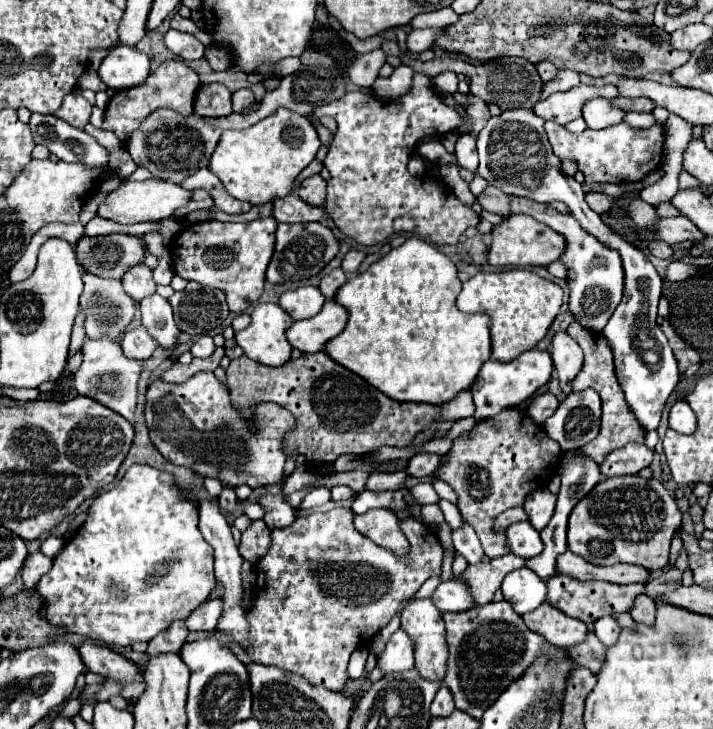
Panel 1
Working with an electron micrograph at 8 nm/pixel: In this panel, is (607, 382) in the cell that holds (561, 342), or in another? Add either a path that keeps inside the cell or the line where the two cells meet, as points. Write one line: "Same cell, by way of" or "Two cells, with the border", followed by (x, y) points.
Two cells, with the border (566, 331), (584, 352), (583, 367), (580, 369), (575, 380), (572, 381), (573, 392)

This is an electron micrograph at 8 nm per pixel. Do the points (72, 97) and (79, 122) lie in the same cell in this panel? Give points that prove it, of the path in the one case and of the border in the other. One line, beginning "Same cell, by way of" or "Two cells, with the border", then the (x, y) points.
Same cell, by way of (77, 110)

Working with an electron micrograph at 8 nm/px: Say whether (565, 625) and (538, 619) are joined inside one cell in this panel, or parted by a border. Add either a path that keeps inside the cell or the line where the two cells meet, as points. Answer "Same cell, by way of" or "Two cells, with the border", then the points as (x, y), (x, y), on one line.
Same cell, by way of (542, 609)

